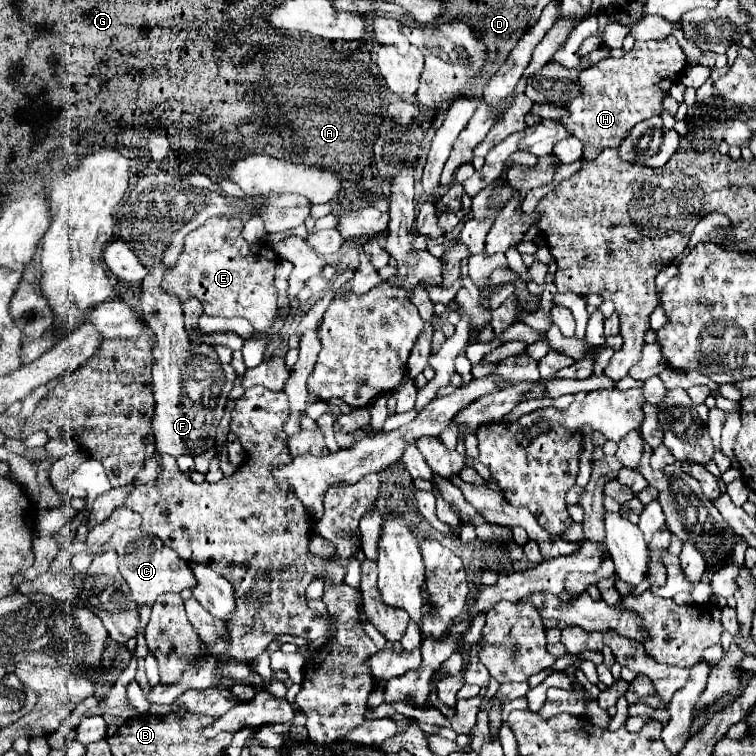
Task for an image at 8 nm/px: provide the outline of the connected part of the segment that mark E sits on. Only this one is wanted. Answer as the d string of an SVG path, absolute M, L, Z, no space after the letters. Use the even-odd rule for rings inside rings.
M210 217L204 227L192 231L184 239L184 249L172 269L162 279L162 289L168 295L176 295L180 301L188 301L196 297L202 305L206 315L220 315L220 317L244 317L248 319L258 333L264 333L274 317L276 317L276 287L274 287L274 267L278 255L274 249L264 243L248 243L242 237L242 219L236 217Z

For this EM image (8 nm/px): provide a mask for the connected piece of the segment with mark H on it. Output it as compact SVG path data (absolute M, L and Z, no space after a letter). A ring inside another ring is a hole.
M668 37L664 41L636 41L634 49L628 51L622 59L604 59L588 69L584 69L580 73L580 87L582 87L582 95L572 99L566 107L570 109L570 117L562 119L562 123L566 125L566 129L578 137L584 145L584 161L596 159L604 149L612 147L618 149L622 139L630 133L630 129L644 121L650 119L654 115L662 115L664 119L670 117L668 111L664 111L662 101L668 97L668 91L672 87L672 83L678 81L680 73L686 67L686 55L682 51L682 47L678 45L678 41L674 37Z

